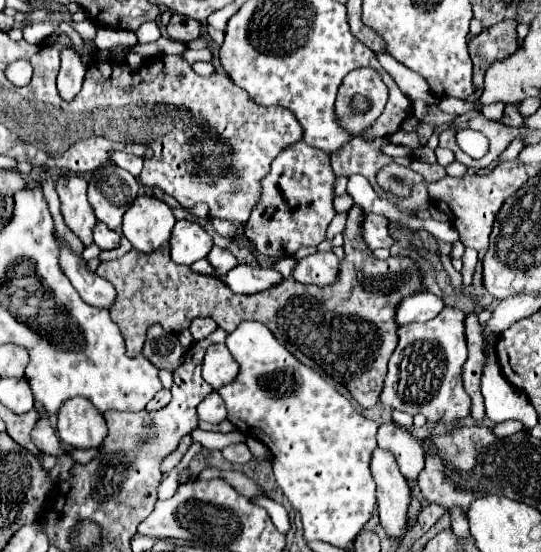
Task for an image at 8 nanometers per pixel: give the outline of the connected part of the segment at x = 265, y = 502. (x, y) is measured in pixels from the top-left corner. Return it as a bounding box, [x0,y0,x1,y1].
[254,497,290,533]

